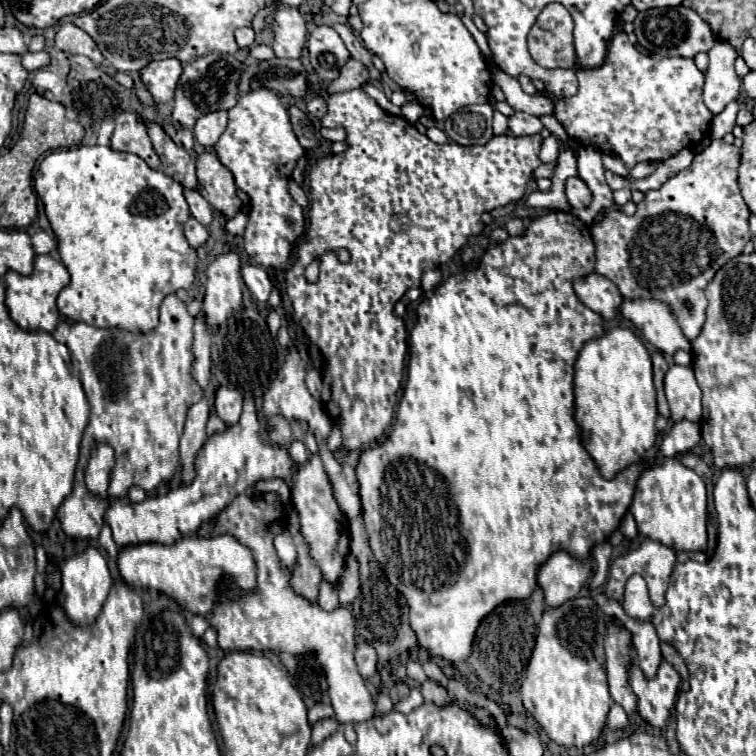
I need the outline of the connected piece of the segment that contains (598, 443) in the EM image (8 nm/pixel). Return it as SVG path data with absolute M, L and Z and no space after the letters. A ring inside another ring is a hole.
M612 328L604 336L590 340L580 350L576 360L574 376L574 420L582 430L582 444L596 462L600 474L606 480L612 480L618 472L630 464L638 464L656 442L656 390L652 384L652 362L650 354L640 342L640 338L626 328Z

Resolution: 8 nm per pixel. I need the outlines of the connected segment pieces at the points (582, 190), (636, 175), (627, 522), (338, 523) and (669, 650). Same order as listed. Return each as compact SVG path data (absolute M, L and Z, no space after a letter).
M568 178L566 180L566 196L572 208L586 208L592 202L592 192L590 188L580 180L580 178Z
M643 162L637 164L626 176L627 179L641 179L650 176L656 170L653 162Z
M628 512L626 516L624 516L624 520L622 520L622 524L620 524L620 532L626 536L626 538L636 538L638 536L638 528L636 528L636 520L634 520L634 516Z
M314 454L308 464L300 466L294 480L292 480L292 502L296 510L300 512L300 524L302 534L310 546L312 558L318 562L322 576L336 584L344 570L344 556L348 554L348 530L346 530L346 518L332 494L332 484L328 480L328 474L322 466L320 454Z
M662 642L660 646L662 646L662 656L664 656L664 660L670 662L670 664L676 668L676 672L678 672L680 678L682 678L682 684L686 684L686 682L688 682L688 670L686 670L686 664L684 664L684 660L680 658L680 654L678 654L670 644L666 644L666 642Z

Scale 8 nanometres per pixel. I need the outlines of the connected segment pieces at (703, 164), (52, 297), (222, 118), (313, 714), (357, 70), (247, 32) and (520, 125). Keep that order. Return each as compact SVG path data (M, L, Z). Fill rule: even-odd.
M712 140L700 154L694 156L690 168L678 172L658 190L648 190L632 218L624 218L620 208L612 208L590 226L596 244L596 272L612 280L626 300L664 300L676 314L676 320L688 340L694 340L704 326L708 306L704 296L706 286L712 282L714 274L730 258L738 256L744 244L752 238L748 230L750 210L738 188L738 166L738 148L734 144L728 146L722 140ZM686 302L692 304L692 310L686 308Z
M42 254L34 258L34 270L30 276L22 276L18 272L8 270L4 274L4 280L6 280L6 308L10 312L10 318L22 330L54 332L58 324L58 316L60 316L56 308L56 298L60 290L70 282L70 274L64 268L64 264L54 260L50 254Z
M224 110L202 116L192 130L196 136L196 142L202 146L214 146L226 128L226 122L228 122L228 114Z
M314 704L310 710L308 710L308 722L310 724L314 724L314 722L318 722L318 720L322 720L322 718L332 718L334 716L334 712L332 712L332 708L328 706L328 704Z
M348 60L348 64L340 70L340 76L328 84L326 92L336 94L336 92L348 92L352 88L362 88L370 80L368 68L358 62L358 60Z
M238 28L236 30L236 42L240 48L250 48L254 44L254 30L252 28Z
M514 112L510 118L510 132L514 136L532 136L532 134L542 132L542 128L544 126L542 126L540 118L526 114L526 112Z

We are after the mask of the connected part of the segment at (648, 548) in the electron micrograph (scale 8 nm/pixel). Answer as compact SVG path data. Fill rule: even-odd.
M646 538L646 540L640 544L638 550L632 550L632 552L628 552L626 556L618 556L618 558L612 562L612 566L610 566L610 576L608 576L608 584L604 586L604 592L606 592L610 598L622 602L622 594L624 594L624 584L626 584L626 580L628 580L632 574L640 574L640 576L646 580L646 584L648 584L652 604L664 604L664 600L666 600L664 594L666 594L668 580L670 580L670 574L672 574L674 564L676 564L676 552L674 552L672 548L668 548L668 546L664 546L664 544L656 542L656 540L648 540L648 538Z

